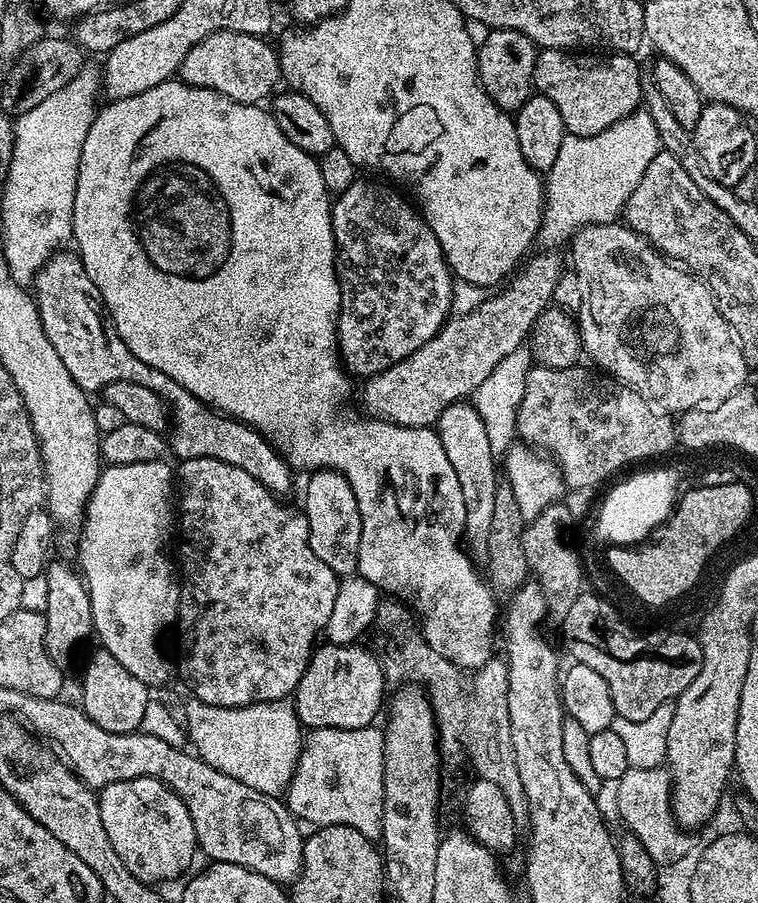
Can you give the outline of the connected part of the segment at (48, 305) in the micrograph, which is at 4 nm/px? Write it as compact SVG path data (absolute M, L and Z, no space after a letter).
M57 250L53 252L52 257L44 264L44 267L36 273L34 281L34 299L40 317L42 326L46 330L46 338L50 338L50 343L54 350L58 350L58 358L66 362L66 370L70 370L70 378L78 382L78 386L84 392L89 394L99 393L110 382L138 382L138 386L146 386L146 390L154 390L164 399L170 413L170 452L177 456L177 461L190 460L192 458L218 458L222 462L230 462L252 478L258 478L266 490L270 490L275 496L284 498L287 494L284 490L284 468L252 468L252 434L254 429L249 424L244 424L240 420L233 420L231 416L225 416L203 404L190 390L178 386L174 378L166 378L162 370L154 370L154 366L146 366L142 358L134 358L134 354L122 342L122 338L116 332L116 327L106 315L106 309L102 302L102 294L98 294L98 286L90 282L90 274L82 266L79 255L75 251Z

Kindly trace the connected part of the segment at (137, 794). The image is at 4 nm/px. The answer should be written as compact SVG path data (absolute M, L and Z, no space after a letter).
M153 776L134 778L126 782L114 782L99 789L98 799L102 826L106 826L106 835L110 837L110 846L122 858L126 870L134 874L142 883L160 886L163 880L172 880L180 876L198 856L198 845L194 834L194 822L190 810L166 787L161 780Z

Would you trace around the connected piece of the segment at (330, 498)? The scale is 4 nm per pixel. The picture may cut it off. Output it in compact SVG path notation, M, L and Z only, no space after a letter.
M316 470L311 473L304 488L302 511L308 518L308 541L310 550L341 577L347 578L356 572L358 546L362 538L362 518L358 510L358 498L350 490L350 482L340 472Z

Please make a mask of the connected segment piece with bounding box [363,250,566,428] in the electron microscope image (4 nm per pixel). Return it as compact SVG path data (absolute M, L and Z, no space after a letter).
M540 251L544 252L533 255L511 277L509 288L501 287L497 296L489 295L474 310L453 315L440 333L430 338L426 346L414 350L410 358L402 358L402 362L367 377L363 381L364 404L369 409L365 409L375 419L388 420L391 424L432 428L446 406L471 397L478 386L486 382L494 366L498 366L506 354L521 347L536 319L553 303L552 295L560 284L564 268L566 272L566 264L560 261L556 253L559 251Z

